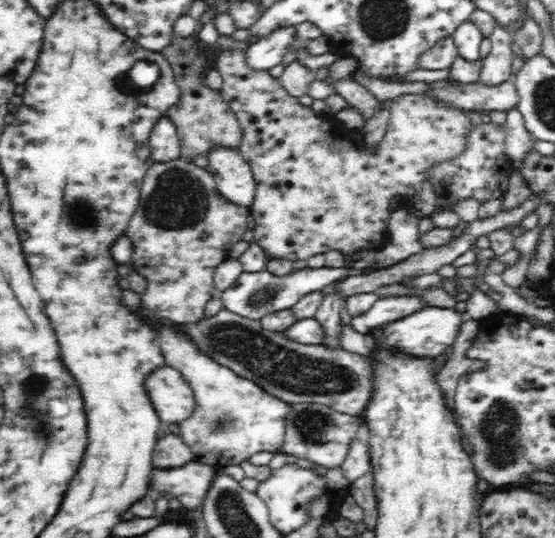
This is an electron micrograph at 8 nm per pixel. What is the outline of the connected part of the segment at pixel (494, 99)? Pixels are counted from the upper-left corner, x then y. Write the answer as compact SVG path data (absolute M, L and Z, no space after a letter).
M451 79L430 83L431 88L424 95L432 96L440 102L466 111L486 110L508 113L520 101L516 84L513 80L500 85L482 85L476 83L459 83Z

